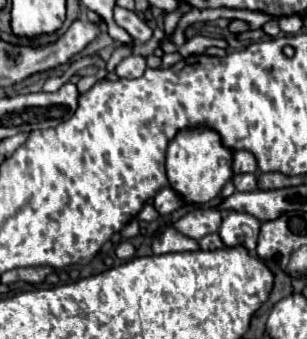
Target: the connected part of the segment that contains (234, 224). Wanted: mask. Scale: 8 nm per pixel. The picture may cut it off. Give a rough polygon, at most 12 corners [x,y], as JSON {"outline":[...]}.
{"outline":[[230,211],[218,235],[226,247],[254,251],[254,241],[244,235],[250,227],[256,239],[260,223],[250,213]]}

